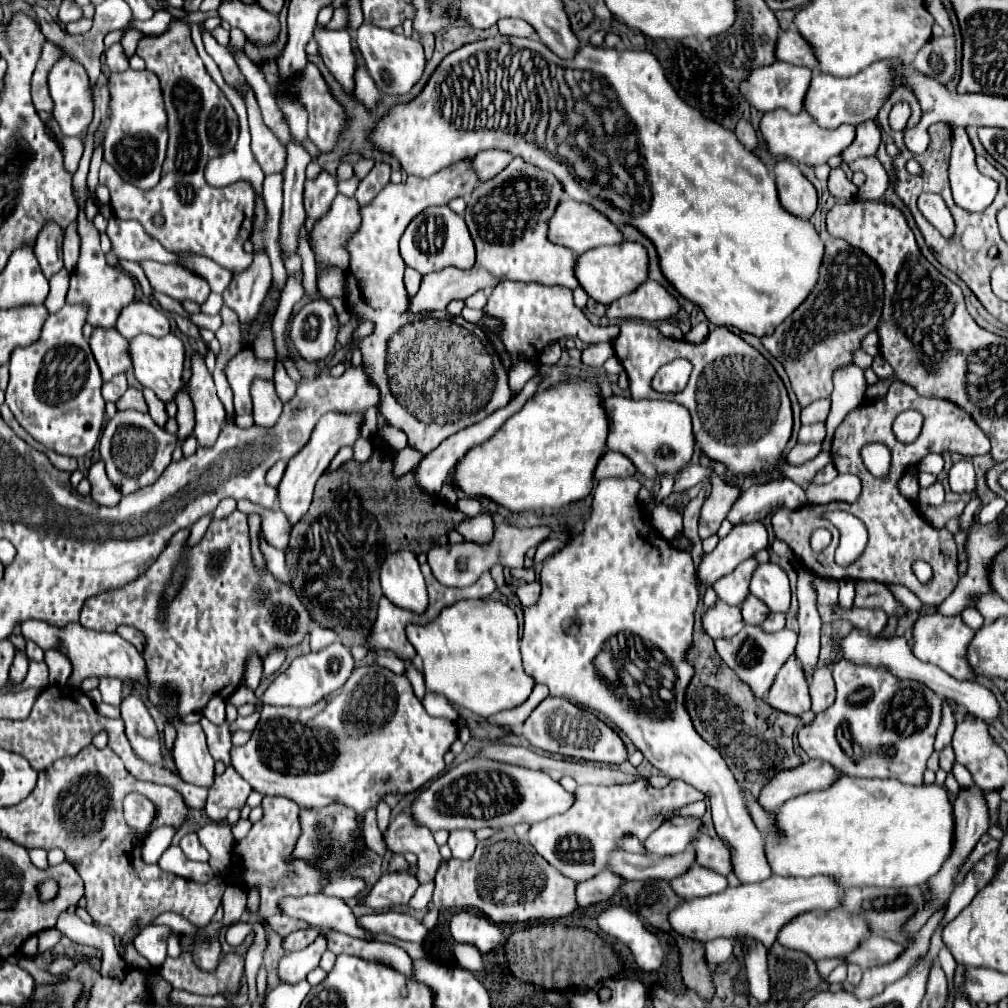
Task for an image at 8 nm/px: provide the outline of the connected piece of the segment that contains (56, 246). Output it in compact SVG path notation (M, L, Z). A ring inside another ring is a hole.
M46 223L44 231L40 231L38 239L36 239L36 257L38 263L44 271L46 277L52 277L54 273L58 273L64 263L62 263L62 237L64 237L64 229L56 227L56 223Z

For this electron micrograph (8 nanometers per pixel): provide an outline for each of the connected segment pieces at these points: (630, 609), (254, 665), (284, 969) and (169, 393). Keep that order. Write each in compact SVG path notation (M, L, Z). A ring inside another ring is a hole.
M636 477L626 479L602 479L594 489L592 515L586 521L584 533L570 539L570 543L544 561L540 583L540 601L524 609L524 635L522 635L522 659L524 671L550 689L550 695L568 697L570 701L584 705L598 715L604 715L612 725L630 737L630 741L644 753L644 757L670 779L682 779L684 783L702 791L712 805L712 819L720 839L732 849L734 873L742 883L760 883L772 875L764 857L764 839L752 817L746 811L740 785L728 769L724 757L716 747L704 741L692 725L692 719L684 707L686 687L692 681L694 665L688 663L688 651L692 649L694 611L700 599L696 583L696 567L688 551L672 549L670 541L660 537L640 511L634 509L640 481ZM624 653L642 653L652 661L668 663L676 675L676 699L670 703L672 719L658 719L656 715L638 715L626 701L616 697L606 685L608 671L616 673L624 665Z
M254 657L254 661L248 663L248 673L246 673L244 685L256 689L256 687L260 685L260 677L262 677L262 665L260 665L260 661Z
M320 933L314 943L310 943L302 951L292 951L280 961L280 979L284 983L298 983L306 979L306 975L318 967L322 953L326 951L326 935Z
M170 333L160 339L152 337L152 335L138 335L136 339L130 341L130 355L132 355L136 379L144 387L150 387L160 401L170 403L170 401L174 401L178 391L182 391L182 389L188 391L188 385L182 381L186 351L184 351L184 343L176 335Z

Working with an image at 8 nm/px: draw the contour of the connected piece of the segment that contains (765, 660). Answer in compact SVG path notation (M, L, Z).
M746 625L738 635L730 637L730 639L716 639L718 655L728 663L730 669L736 671L736 675L740 675L740 679L744 683L750 685L750 689L754 691L756 697L764 697L770 691L776 673L786 663L786 659L792 655L794 647L796 647L794 631L782 629L778 633L768 635L760 627L752 627L752 625Z

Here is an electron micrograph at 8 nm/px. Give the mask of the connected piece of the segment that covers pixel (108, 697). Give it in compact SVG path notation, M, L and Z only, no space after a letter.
M100 679L100 693L102 693L102 701L104 703L110 703L110 705L120 705L122 699L124 699L124 683L120 679Z

